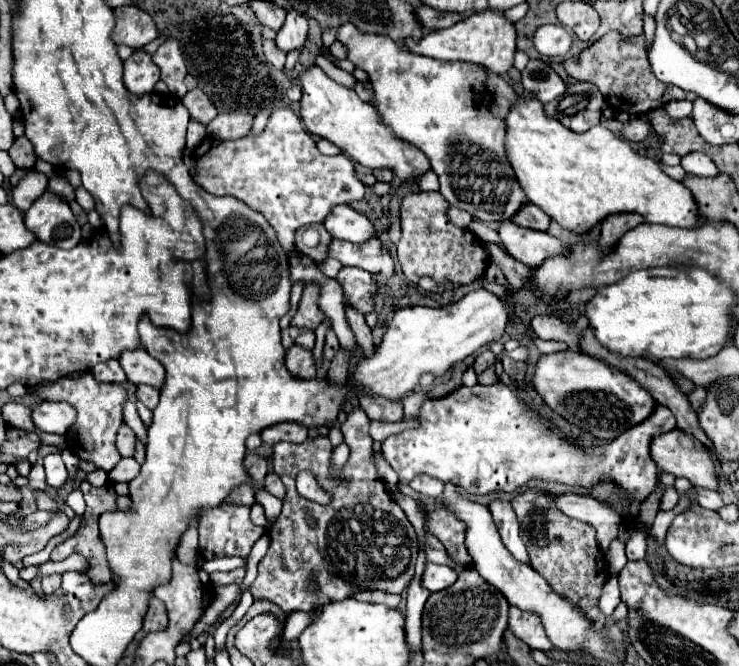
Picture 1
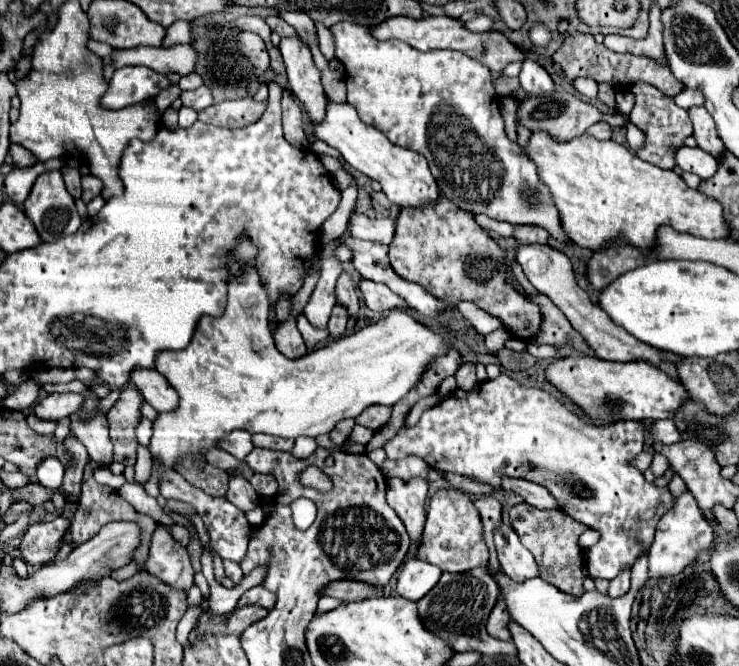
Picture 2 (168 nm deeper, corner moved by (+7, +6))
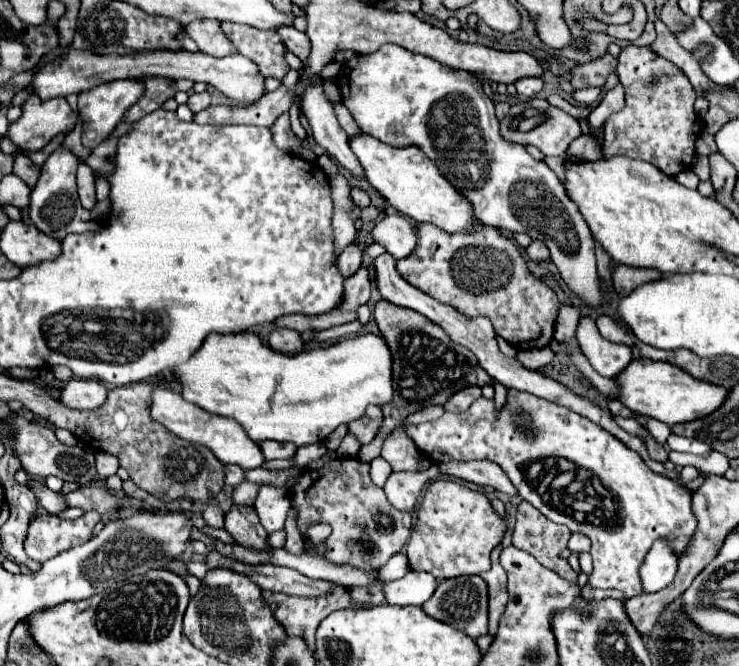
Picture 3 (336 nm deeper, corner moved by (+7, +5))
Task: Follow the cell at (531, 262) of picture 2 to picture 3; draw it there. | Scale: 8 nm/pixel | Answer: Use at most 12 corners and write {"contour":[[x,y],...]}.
{"contour":[[590,316],[576,340],[592,368],[616,376],[632,360],[630,346],[602,338]]}

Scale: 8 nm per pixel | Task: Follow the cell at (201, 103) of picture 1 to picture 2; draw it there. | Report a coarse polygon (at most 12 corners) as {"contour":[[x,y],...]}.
{"contour":[[206,85],[182,91],[182,105],[202,111],[212,105],[212,93]]}

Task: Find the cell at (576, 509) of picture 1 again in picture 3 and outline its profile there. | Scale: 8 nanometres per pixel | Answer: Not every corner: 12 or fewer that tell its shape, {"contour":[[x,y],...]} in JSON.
{"contour":[[446,462],[442,474],[516,496],[496,462]]}

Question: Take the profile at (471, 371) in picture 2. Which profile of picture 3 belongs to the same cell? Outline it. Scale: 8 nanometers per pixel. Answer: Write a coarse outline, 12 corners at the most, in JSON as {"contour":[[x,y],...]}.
{"contour":[[480,386],[456,392],[444,404],[448,412],[466,410],[482,392]]}

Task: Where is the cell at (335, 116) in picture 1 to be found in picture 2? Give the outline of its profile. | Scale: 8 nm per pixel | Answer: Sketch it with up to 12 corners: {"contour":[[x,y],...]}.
{"contour":[[328,103],[316,139],[398,207],[442,197],[428,161]]}

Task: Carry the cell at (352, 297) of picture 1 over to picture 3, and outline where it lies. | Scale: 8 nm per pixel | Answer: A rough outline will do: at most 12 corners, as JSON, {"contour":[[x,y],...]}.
{"contour":[[378,300],[394,400],[358,460],[380,456],[410,414],[492,378],[422,314]]}

